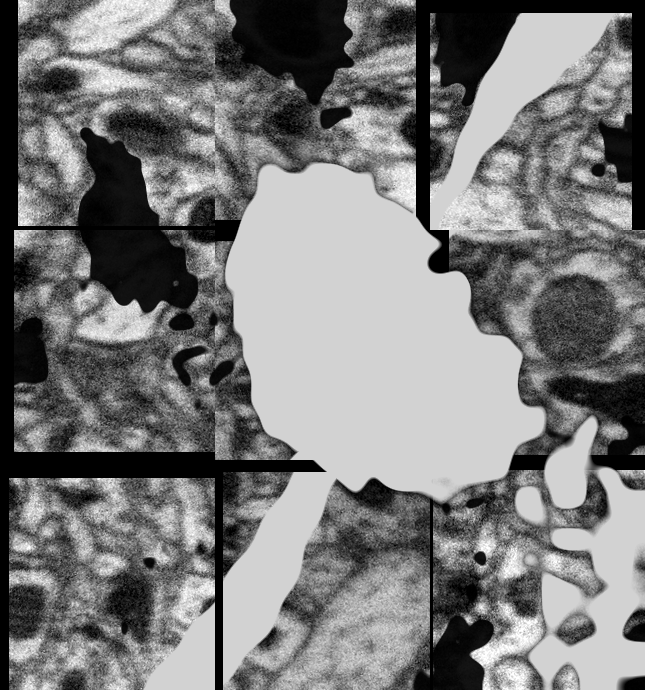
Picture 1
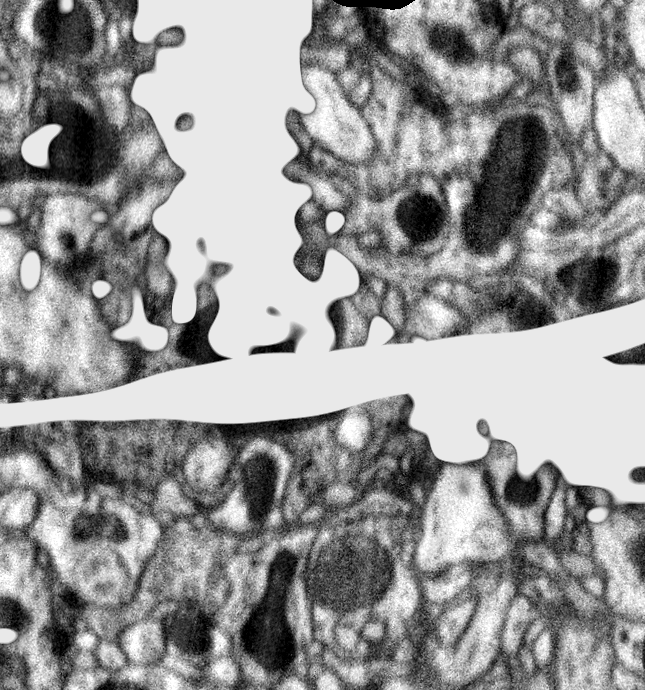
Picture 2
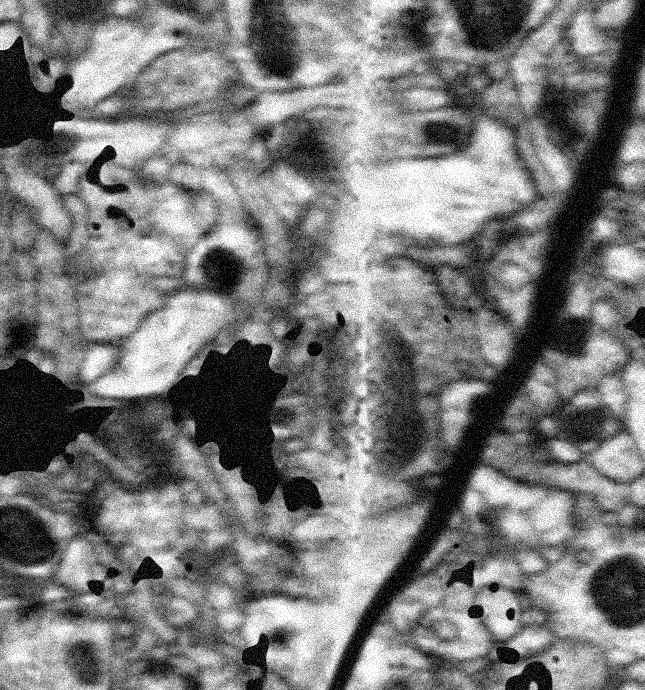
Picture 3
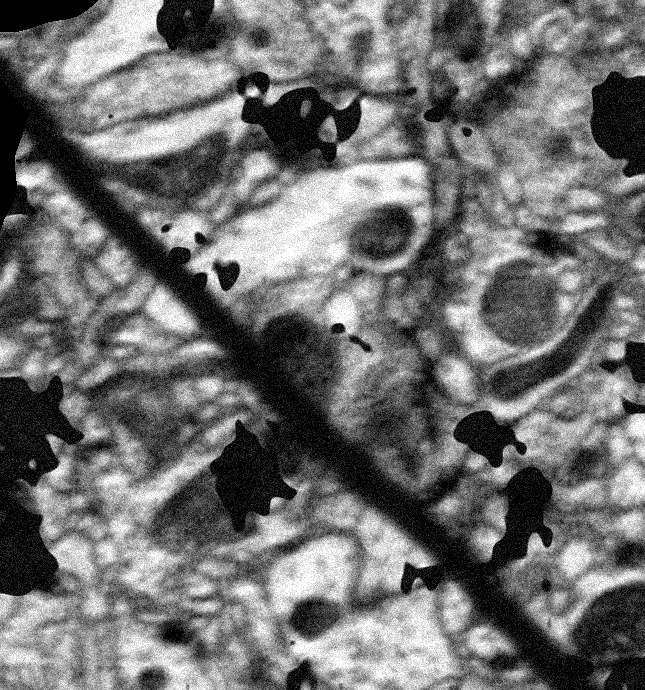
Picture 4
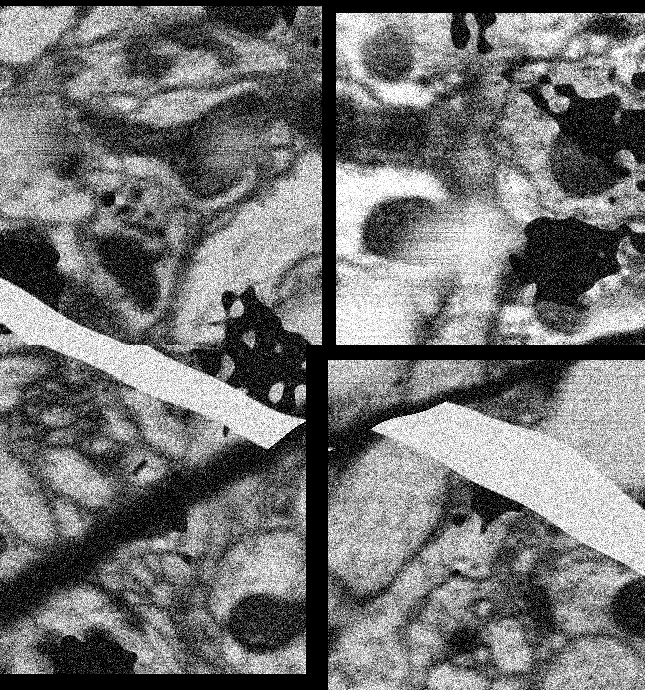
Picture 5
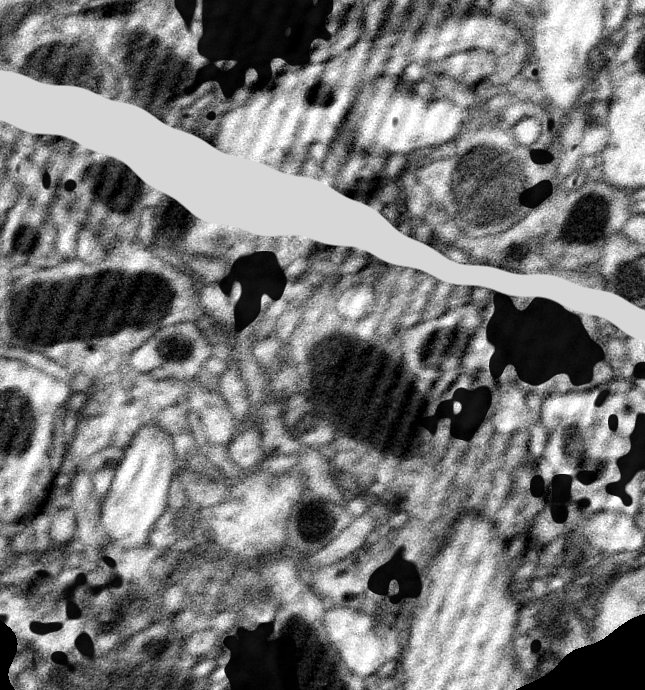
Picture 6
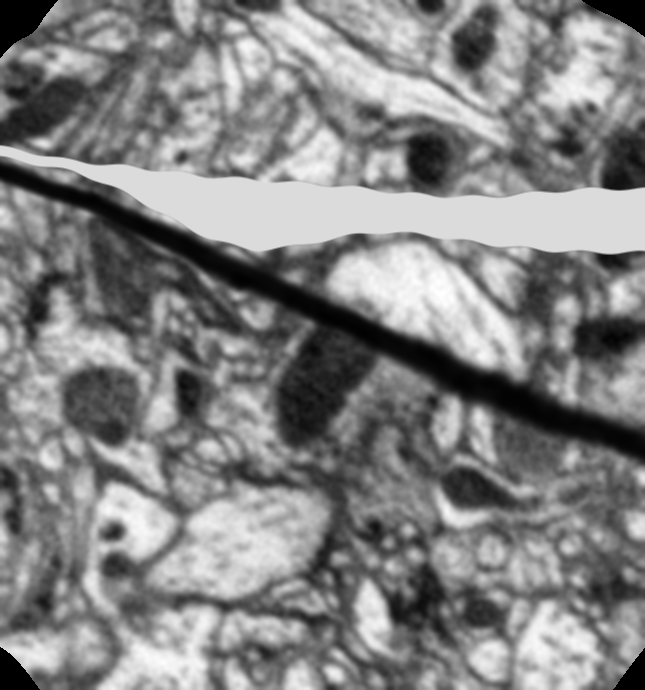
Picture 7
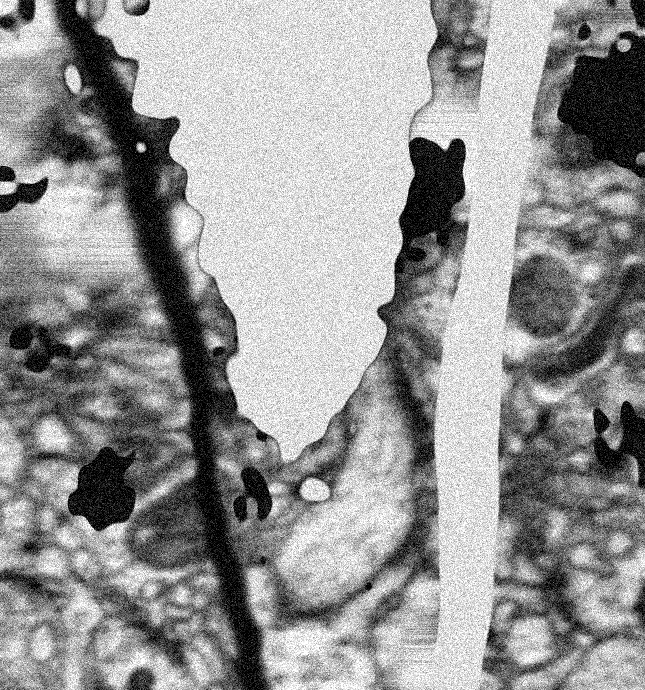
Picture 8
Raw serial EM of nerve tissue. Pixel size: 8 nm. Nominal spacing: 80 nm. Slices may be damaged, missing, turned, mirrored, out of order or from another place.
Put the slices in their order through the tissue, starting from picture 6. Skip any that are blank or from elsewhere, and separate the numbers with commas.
6, 2, 1, 3, 7, 4, 8, 5

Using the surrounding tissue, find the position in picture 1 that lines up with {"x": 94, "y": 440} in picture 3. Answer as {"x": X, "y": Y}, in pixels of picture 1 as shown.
{"x": 73, "y": 376}

